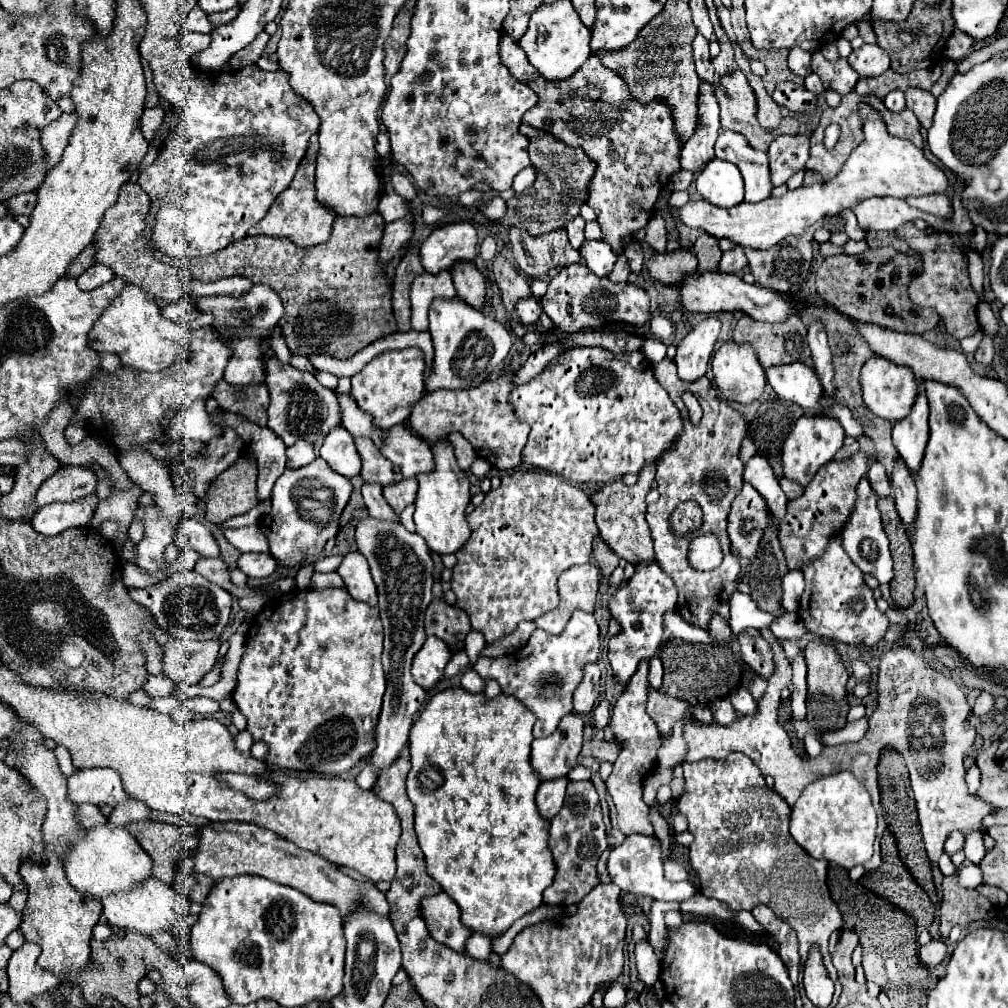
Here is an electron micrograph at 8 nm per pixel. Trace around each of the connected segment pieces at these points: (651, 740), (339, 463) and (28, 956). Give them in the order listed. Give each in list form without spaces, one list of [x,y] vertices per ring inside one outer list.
[[[644,660],[634,678],[626,684],[624,694],[618,698],[612,714],[612,732],[618,742],[622,742],[622,754],[614,762],[614,770],[606,780],[608,792],[618,812],[618,826],[624,834],[650,834],[654,836],[654,826],[650,822],[650,808],[642,800],[642,782],[644,778],[656,768],[656,752],[662,746],[662,734],[656,722],[646,712],[646,698],[648,698],[648,662]]]
[[[342,426],[330,430],[330,434],[326,436],[318,456],[324,458],[328,462],[328,466],[334,472],[338,472],[340,476],[354,478],[354,476],[360,474],[362,460],[356,454],[356,446],[354,446],[352,434],[348,430],[344,430]]]
[[[24,942],[22,948],[14,950],[8,962],[8,996],[12,1002],[28,1004],[34,996],[48,992],[50,988],[60,984],[60,978],[50,970],[44,970],[36,964],[40,954],[40,946],[32,942]]]

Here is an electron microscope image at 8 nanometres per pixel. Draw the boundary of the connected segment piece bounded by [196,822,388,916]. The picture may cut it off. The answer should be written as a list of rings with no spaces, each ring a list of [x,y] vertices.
[[[214,822],[200,830],[200,844],[196,852],[196,872],[212,876],[214,880],[234,878],[242,874],[264,876],[278,884],[286,884],[308,894],[312,900],[334,904],[342,916],[348,916],[358,904],[370,904],[378,914],[388,914],[388,902],[374,884],[356,882],[342,874],[326,858],[298,848],[286,838],[246,822]]]

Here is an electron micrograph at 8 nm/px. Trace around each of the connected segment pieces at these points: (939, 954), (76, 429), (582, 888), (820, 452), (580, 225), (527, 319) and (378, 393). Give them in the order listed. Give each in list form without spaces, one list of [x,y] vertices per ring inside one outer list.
[[[932,940],[930,944],[920,948],[920,960],[926,966],[938,966],[946,956],[946,944],[944,940]]]
[[[66,426],[66,430],[64,430],[64,434],[66,434],[66,440],[68,440],[68,444],[78,444],[78,442],[82,442],[82,438],[86,436],[86,430],[82,430],[82,426]]]
[[[592,780],[570,782],[562,810],[552,818],[550,826],[550,850],[556,862],[556,878],[544,892],[544,902],[552,906],[570,906],[580,902],[594,886],[600,884],[596,864],[600,854],[608,848],[606,828],[600,814],[598,792]]]
[[[802,416],[802,418],[798,418],[798,422],[790,430],[786,442],[782,444],[780,458],[782,458],[784,476],[800,486],[806,486],[814,478],[818,468],[834,458],[834,454],[842,448],[842,442],[844,442],[844,430],[842,430],[838,420],[828,418],[828,416]]]
[[[580,218],[566,222],[566,232],[568,232],[570,244],[572,244],[574,248],[580,248],[582,242],[586,240],[586,238],[584,238],[584,226],[586,226],[586,222],[580,220]]]
[[[522,298],[516,304],[516,312],[522,318],[522,324],[532,326],[532,324],[538,324],[542,308],[540,308],[540,302],[536,298]]]
[[[418,348],[404,350],[386,350],[380,356],[372,358],[362,372],[352,376],[352,396],[362,412],[372,416],[372,422],[390,430],[396,424],[402,424],[410,416],[410,406],[422,398],[424,392],[424,354]]]

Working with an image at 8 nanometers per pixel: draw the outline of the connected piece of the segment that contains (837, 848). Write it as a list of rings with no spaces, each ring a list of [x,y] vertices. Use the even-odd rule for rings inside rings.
[[[838,772],[812,782],[792,806],[790,834],[814,858],[824,858],[846,870],[864,864],[872,856],[876,812],[868,790],[852,772]]]

